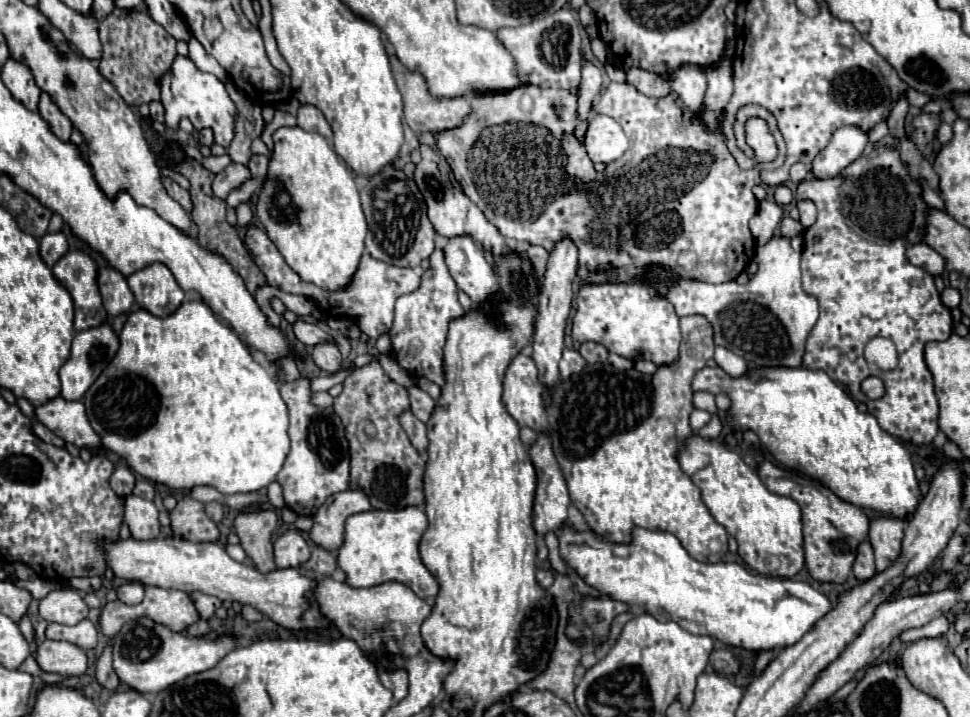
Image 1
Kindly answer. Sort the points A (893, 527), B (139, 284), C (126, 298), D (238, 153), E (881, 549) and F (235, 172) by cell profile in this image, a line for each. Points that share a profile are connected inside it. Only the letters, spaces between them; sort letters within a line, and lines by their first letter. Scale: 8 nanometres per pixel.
A E
B
C
D
F

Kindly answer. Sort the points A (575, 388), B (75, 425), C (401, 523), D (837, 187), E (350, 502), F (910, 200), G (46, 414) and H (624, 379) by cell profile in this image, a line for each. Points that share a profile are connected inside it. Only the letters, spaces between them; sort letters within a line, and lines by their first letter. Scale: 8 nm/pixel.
A H
B G
C
D F
E

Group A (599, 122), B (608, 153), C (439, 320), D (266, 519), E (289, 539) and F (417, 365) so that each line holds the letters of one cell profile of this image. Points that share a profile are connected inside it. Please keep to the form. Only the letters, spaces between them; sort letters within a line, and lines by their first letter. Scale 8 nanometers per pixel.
A B
C F
D
E

